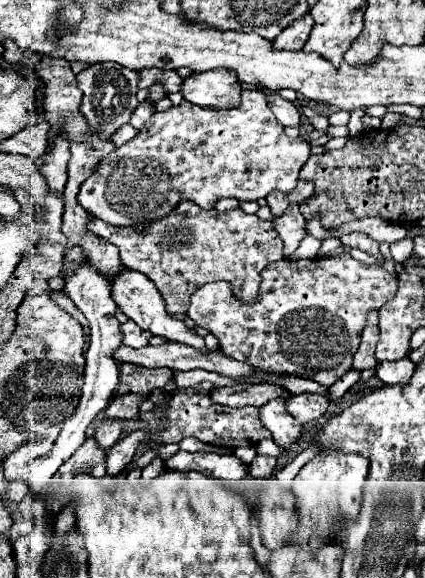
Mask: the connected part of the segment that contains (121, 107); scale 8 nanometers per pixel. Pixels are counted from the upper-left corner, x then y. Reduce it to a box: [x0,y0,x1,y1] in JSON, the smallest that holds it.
[76,63,138,137]

